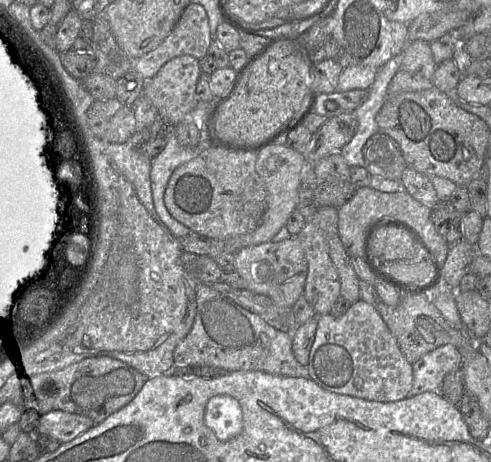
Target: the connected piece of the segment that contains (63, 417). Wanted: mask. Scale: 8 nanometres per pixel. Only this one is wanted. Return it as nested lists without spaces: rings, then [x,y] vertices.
[[[54,410],[40,416],[35,435],[47,435],[60,443],[67,443],[85,433],[94,424],[88,417]]]

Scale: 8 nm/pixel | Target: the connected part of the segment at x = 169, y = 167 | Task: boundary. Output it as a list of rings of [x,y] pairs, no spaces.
[[[201,134],[201,141],[195,147],[183,147],[180,145],[175,135],[170,135],[163,151],[159,153],[155,158],[151,159],[150,180],[151,180],[153,204],[162,222],[169,228],[171,233],[177,238],[182,238],[188,235],[191,232],[191,230],[186,226],[182,225],[181,223],[179,223],[177,220],[175,220],[167,210],[164,202],[164,194],[167,188],[167,184],[169,182],[172,173],[179,166],[194,159],[201,152],[203,152],[208,148],[209,145],[202,139],[202,134]]]

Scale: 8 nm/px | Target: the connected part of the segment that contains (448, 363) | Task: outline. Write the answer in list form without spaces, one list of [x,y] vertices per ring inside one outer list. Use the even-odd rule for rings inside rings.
[[[452,344],[425,354],[413,363],[413,385],[407,397],[424,392],[440,394],[445,376],[461,366],[461,353]]]

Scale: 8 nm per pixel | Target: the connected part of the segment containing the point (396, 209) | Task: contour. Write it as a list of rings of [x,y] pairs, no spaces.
[[[371,187],[356,188],[352,197],[340,208],[338,214],[338,235],[348,254],[351,257],[362,258],[365,230],[368,225],[381,217],[402,221],[410,226],[426,243],[438,263],[443,266],[449,251],[449,244],[436,230],[431,220],[431,208],[415,200],[410,194],[401,189],[395,193],[381,192]]]

